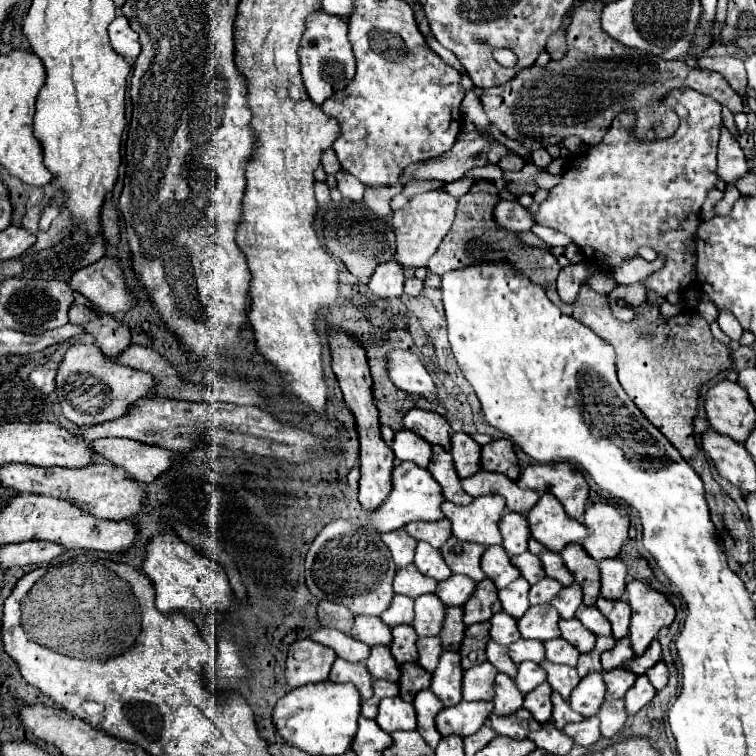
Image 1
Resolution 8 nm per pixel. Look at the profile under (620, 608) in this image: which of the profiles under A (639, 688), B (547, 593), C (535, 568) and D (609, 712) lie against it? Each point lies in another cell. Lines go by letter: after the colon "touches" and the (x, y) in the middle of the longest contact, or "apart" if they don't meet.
A: apart
B: apart
C: apart
D: apart

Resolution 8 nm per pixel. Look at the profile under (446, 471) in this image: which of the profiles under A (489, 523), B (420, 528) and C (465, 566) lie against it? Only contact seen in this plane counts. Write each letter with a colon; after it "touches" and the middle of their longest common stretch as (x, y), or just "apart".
A: touches (459, 503)
B: apart
C: apart

